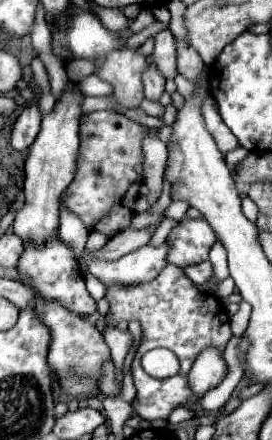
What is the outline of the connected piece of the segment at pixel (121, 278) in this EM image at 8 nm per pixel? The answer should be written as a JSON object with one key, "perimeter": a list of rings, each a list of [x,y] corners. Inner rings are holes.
{"perimeter":[[[167,241],[161,245],[143,245],[141,249],[135,249],[117,261],[91,257],[87,261],[87,269],[107,287],[111,283],[135,285],[141,281],[155,279],[167,265],[167,253],[169,253]]]}

